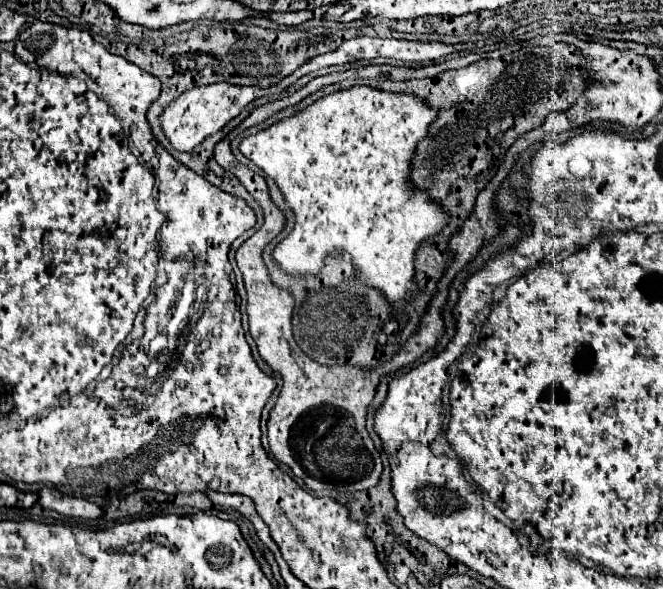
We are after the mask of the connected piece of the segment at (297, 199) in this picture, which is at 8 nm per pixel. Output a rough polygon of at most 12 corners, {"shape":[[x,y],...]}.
{"shape":[[356,85],[244,139],[296,215],[392,307],[450,215],[408,181],[436,109]]}

